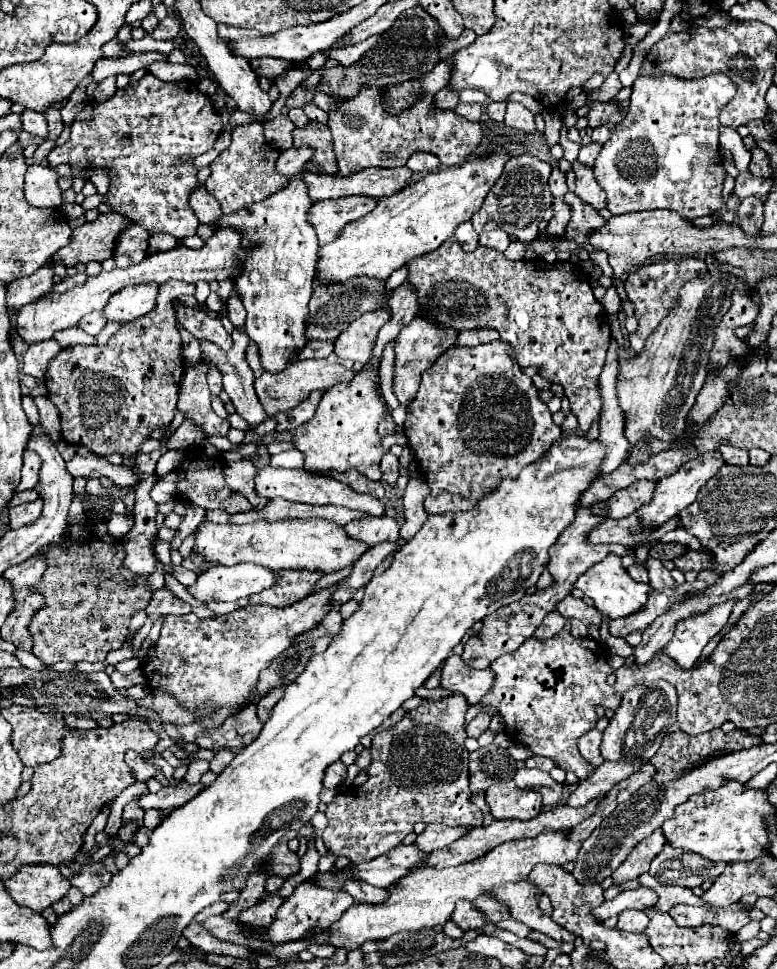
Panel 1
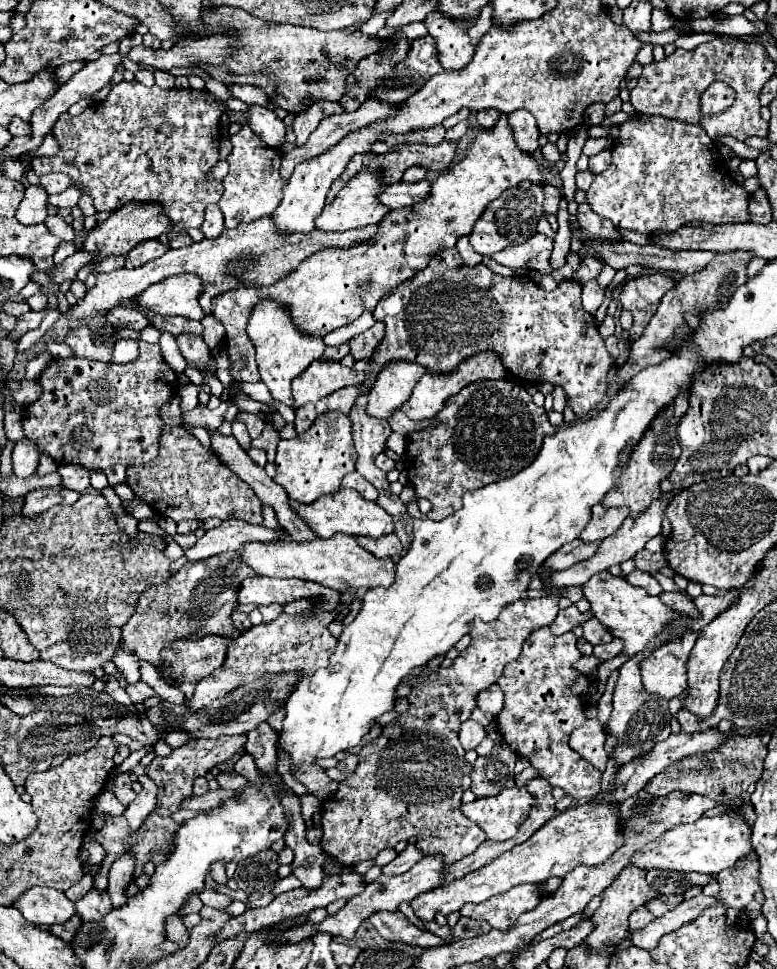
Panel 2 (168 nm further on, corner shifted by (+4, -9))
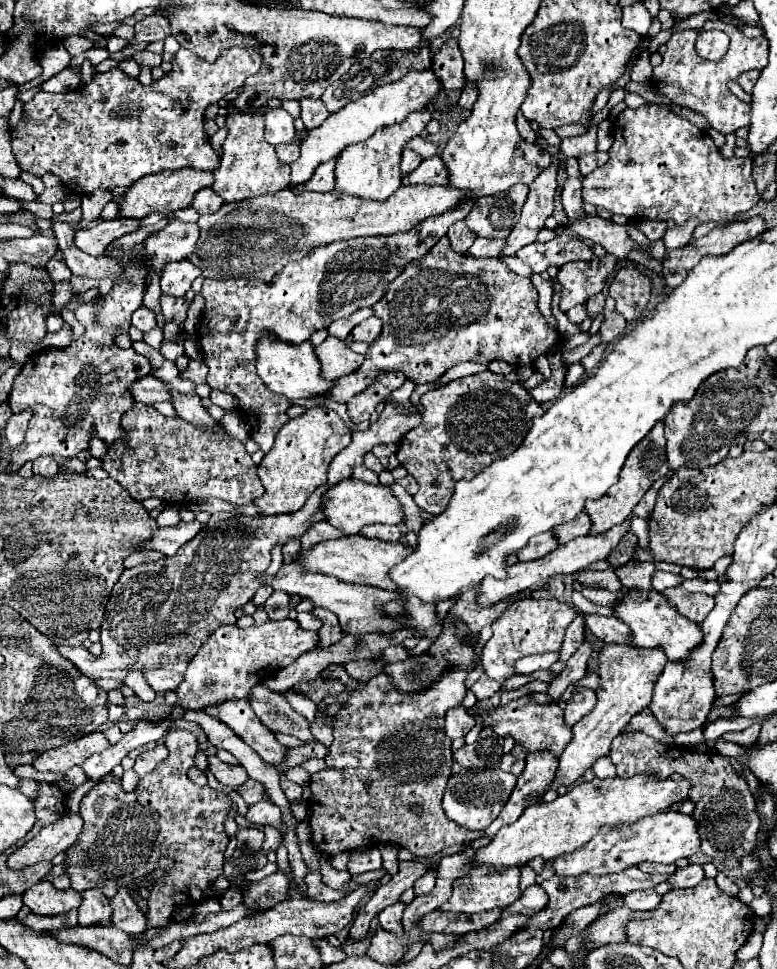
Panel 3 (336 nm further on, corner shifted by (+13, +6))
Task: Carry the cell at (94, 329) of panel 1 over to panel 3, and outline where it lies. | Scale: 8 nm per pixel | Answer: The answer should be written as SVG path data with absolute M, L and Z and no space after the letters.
M140 306L140 308L132 314L132 324L134 324L138 330L148 332L148 330L152 330L152 328L156 326L156 314L150 312L150 308Z

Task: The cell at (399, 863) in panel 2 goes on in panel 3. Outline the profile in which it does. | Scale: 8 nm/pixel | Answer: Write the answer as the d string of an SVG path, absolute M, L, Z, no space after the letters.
M362 846L352 850L350 862L348 862L350 874L362 874L368 870L378 870L378 868L382 868L382 856L376 846Z

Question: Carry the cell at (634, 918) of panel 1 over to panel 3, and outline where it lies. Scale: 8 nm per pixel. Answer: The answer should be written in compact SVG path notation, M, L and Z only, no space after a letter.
M652 888L650 890L634 890L624 896L624 906L630 910L650 910L660 904L662 896L658 896Z

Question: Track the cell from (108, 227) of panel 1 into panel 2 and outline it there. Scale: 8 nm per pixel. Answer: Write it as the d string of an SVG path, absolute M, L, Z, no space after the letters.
M127 203L125 207L119 207L107 221L91 229L81 249L85 249L91 255L103 255L103 257L127 255L137 243L143 243L147 239L157 239L159 235L169 233L171 227L173 227L171 219L163 215L163 207L159 207L159 203Z

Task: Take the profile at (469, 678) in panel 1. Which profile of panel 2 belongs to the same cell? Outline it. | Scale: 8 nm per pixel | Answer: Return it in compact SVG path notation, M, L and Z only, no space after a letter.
M491 685L487 687L487 691L481 691L477 695L477 707L483 713L489 713L493 717L499 715L499 711L503 709L503 691L499 685Z

